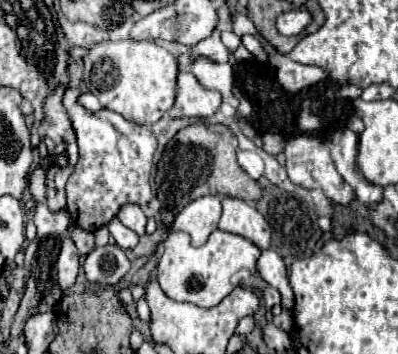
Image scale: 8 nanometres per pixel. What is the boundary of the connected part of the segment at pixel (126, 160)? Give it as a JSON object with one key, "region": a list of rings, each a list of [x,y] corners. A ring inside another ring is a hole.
{"region":[[[70,87],[64,93],[64,107],[68,109],[80,147],[80,159],[66,183],[66,197],[72,221],[86,231],[94,231],[106,225],[122,205],[126,203],[142,205],[152,199],[150,171],[152,171],[152,155],[156,151],[156,137],[150,131],[150,127],[136,125],[114,111],[108,109],[100,109],[98,113],[86,111],[78,103],[78,97],[80,97],[78,87]]]}

